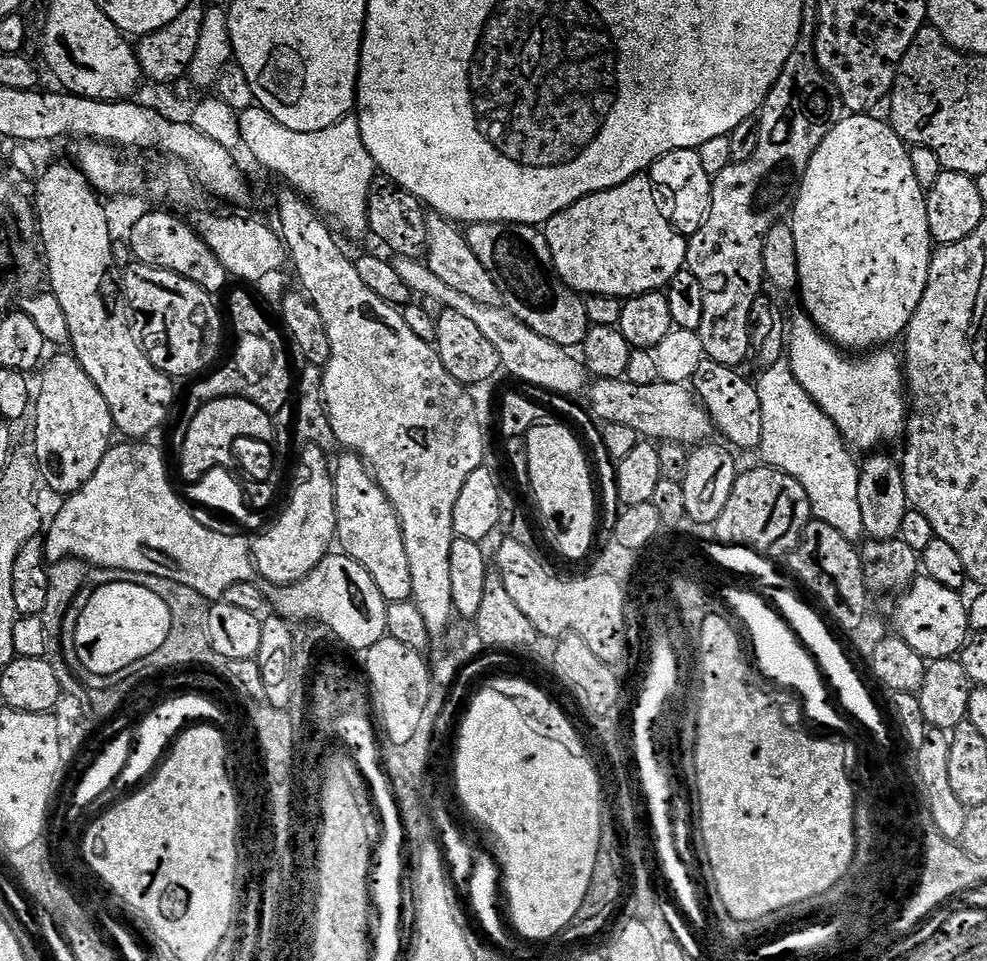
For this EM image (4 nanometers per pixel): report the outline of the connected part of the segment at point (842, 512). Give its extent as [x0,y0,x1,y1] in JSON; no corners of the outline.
[758,363,865,541]

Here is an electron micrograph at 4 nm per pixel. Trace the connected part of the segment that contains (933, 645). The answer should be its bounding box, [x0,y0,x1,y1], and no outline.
[894,582,970,661]

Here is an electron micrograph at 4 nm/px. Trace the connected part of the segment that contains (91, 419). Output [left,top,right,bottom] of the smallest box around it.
[34,355,114,494]

